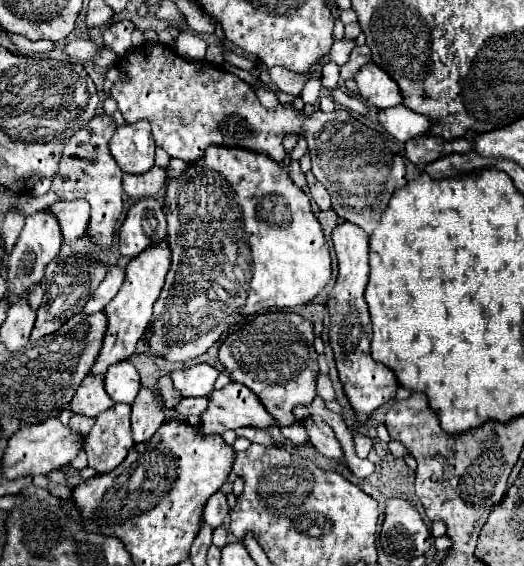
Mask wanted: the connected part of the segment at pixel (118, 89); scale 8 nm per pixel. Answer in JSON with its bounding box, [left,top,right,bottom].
[110,44,406,234]

